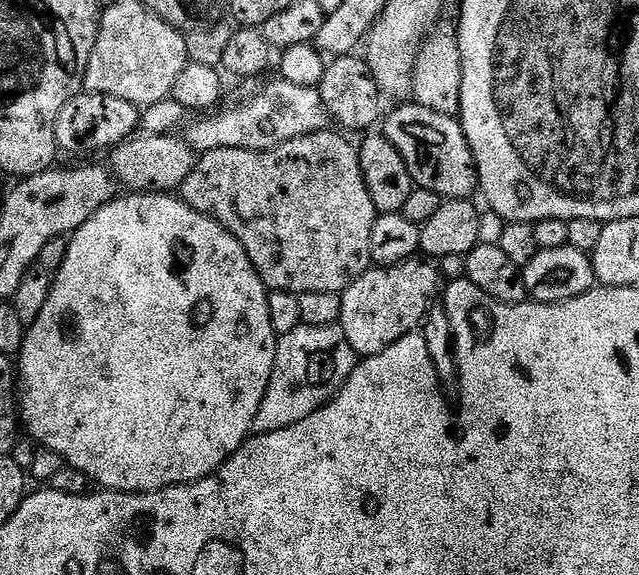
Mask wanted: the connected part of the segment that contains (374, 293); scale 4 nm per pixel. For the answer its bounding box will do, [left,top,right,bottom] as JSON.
[338,259,442,358]

